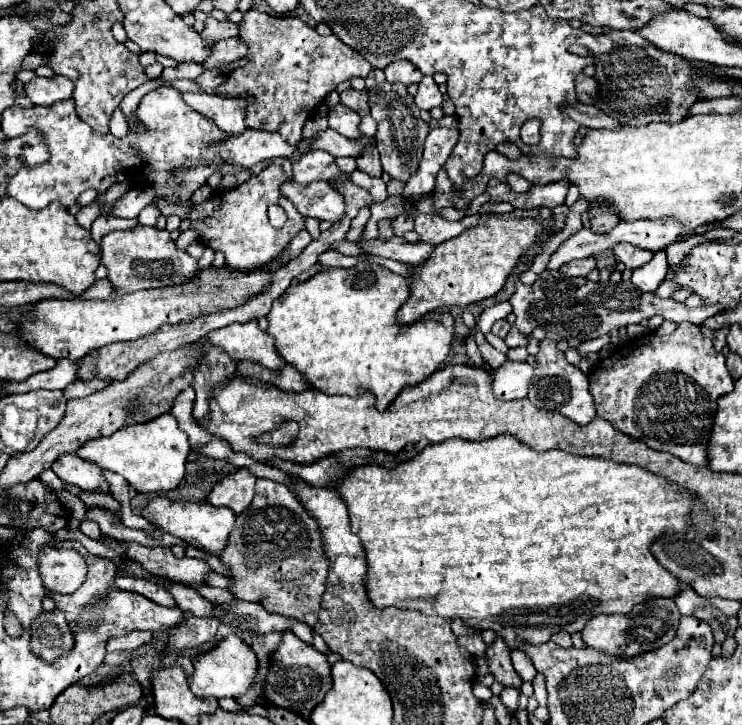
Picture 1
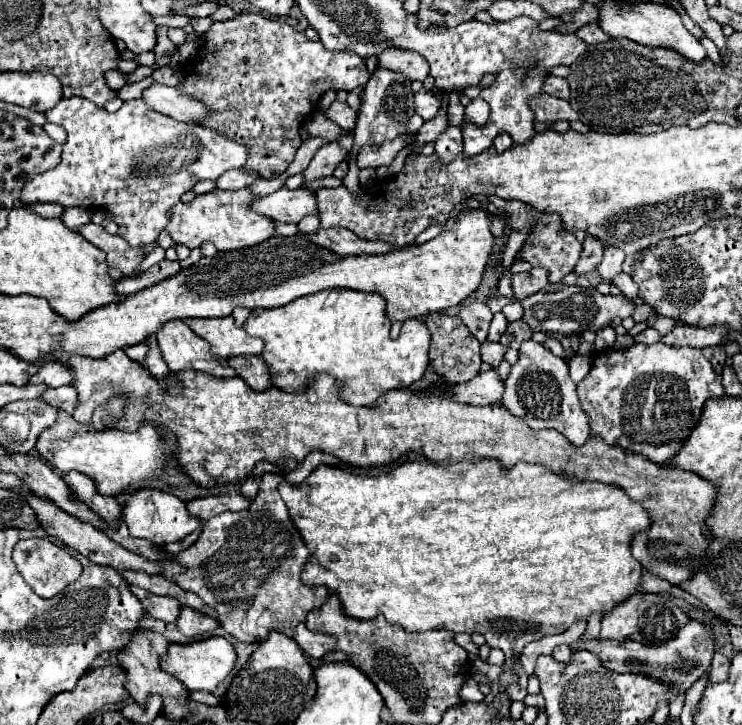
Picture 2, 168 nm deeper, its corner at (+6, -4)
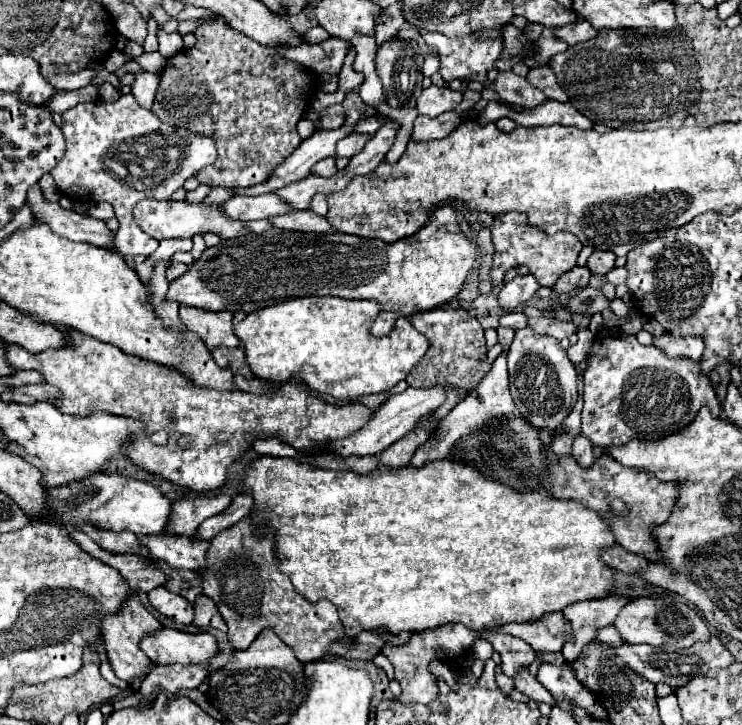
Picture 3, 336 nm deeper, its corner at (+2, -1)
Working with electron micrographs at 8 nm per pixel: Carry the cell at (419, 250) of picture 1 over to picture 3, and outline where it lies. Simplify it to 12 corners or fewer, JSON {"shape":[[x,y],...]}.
{"shape":[[296,210],[270,218],[276,228],[316,232],[334,232],[326,218],[310,210]]}

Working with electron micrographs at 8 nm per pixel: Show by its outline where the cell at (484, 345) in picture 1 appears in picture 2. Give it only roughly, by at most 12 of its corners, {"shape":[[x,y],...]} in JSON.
{"shape":[[426,317],[430,365],[456,385],[480,371],[480,343],[460,317]]}

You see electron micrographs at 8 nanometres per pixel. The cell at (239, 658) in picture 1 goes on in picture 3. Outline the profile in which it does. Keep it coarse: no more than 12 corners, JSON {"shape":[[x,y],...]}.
{"shape":[[162,628],[140,642],[156,666],[210,664],[212,634]]}

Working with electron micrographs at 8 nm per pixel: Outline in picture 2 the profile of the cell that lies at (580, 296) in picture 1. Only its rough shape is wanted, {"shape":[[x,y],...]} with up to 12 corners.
{"shape":[[556,285],[522,301],[534,331],[574,335],[632,317],[592,287]]}

